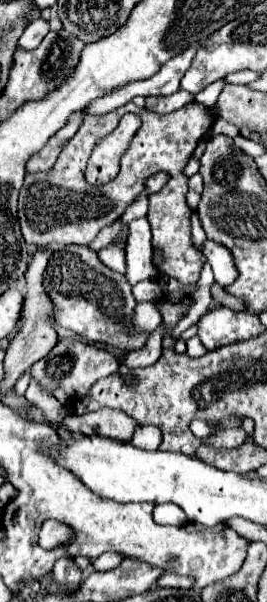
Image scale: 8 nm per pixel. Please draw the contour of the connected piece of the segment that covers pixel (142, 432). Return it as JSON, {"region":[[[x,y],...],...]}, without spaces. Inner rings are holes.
{"region":[[[146,425],[146,427],[140,427],[136,429],[132,441],[132,445],[136,445],[138,449],[146,449],[146,451],[156,451],[162,443],[162,433],[158,427],[154,425]]]}

